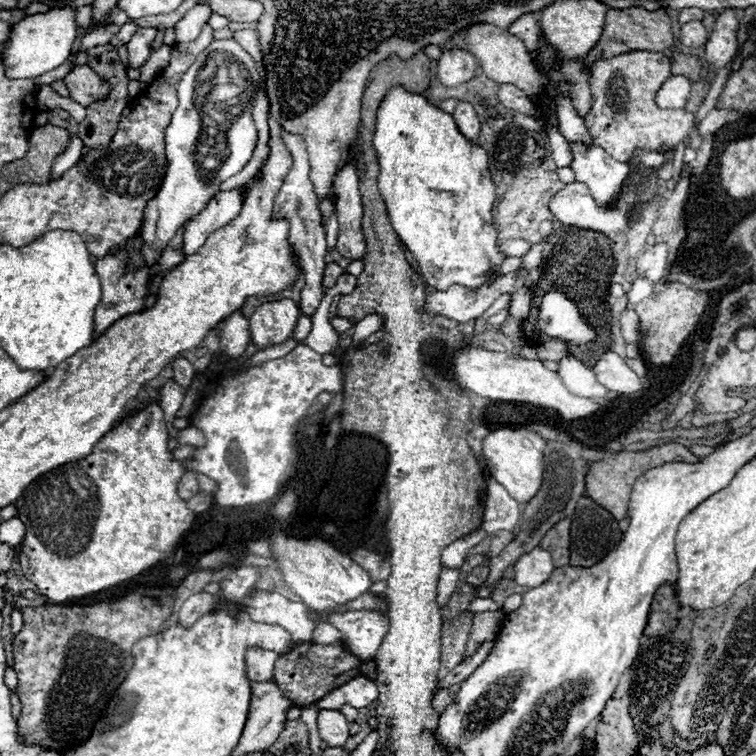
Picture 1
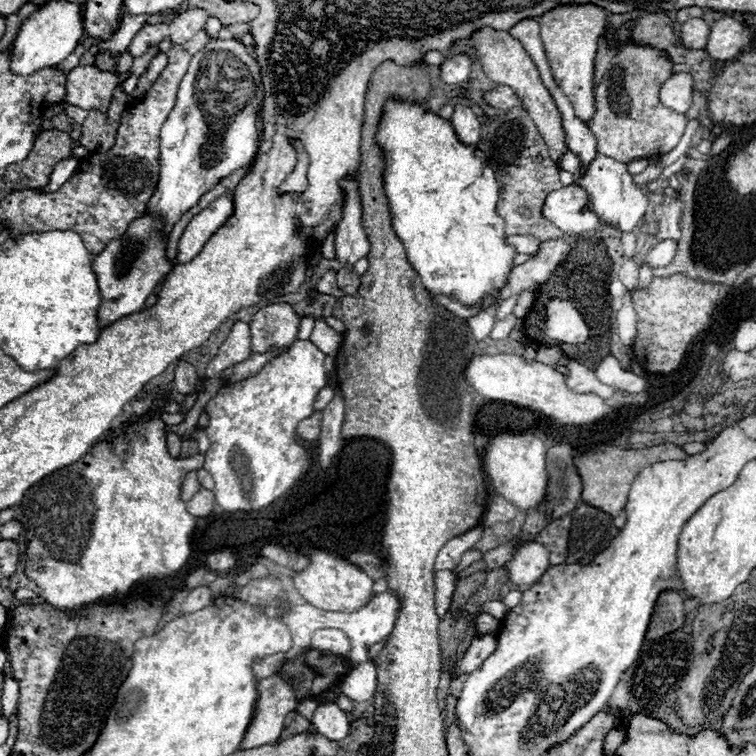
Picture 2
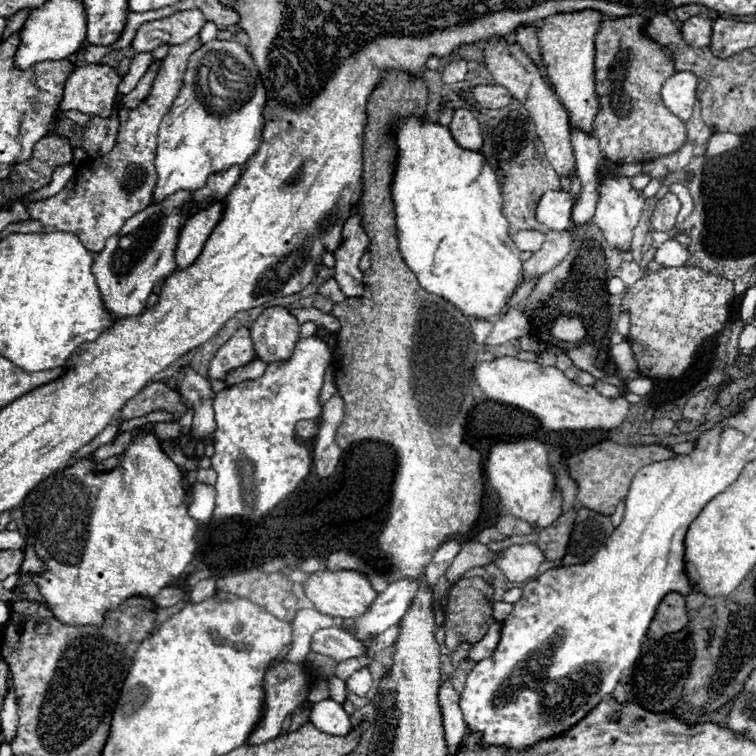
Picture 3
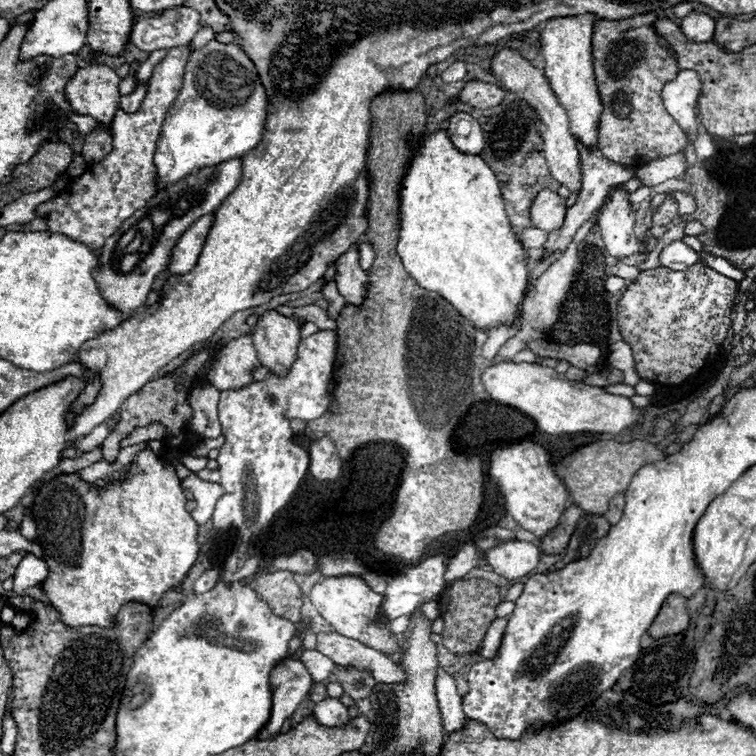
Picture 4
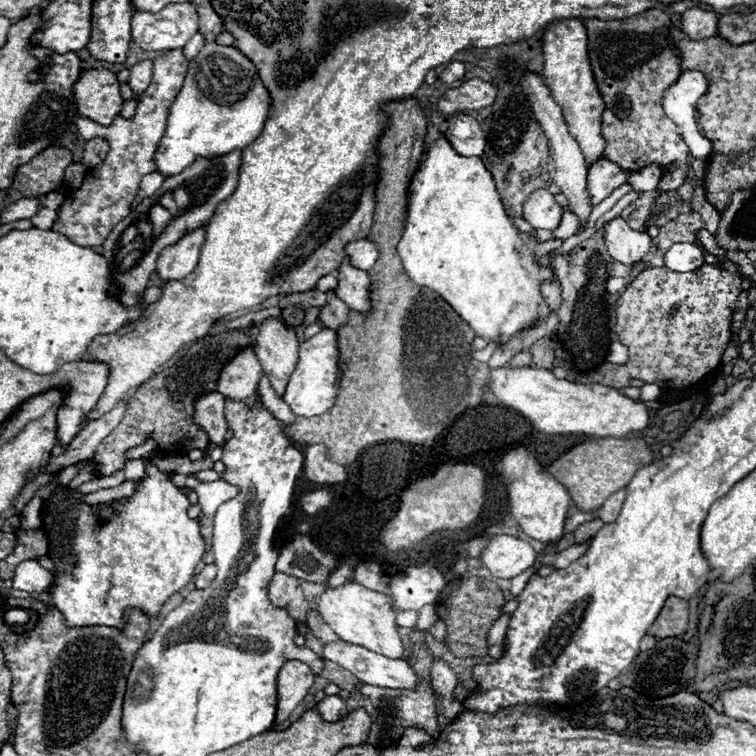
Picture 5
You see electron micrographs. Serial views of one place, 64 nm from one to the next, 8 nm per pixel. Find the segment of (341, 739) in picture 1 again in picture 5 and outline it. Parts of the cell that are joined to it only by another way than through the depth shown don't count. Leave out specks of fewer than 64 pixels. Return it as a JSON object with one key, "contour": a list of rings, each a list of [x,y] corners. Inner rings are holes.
{"contour":[[[326,696],[322,702],[316,704],[316,708],[318,708],[322,720],[326,720],[326,722],[338,722],[348,716],[346,702],[340,696]]]}

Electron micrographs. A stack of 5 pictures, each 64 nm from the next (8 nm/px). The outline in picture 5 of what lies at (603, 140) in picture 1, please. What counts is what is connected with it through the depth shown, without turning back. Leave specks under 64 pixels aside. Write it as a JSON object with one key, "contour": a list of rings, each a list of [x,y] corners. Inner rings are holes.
{"contour":[[[650,8],[624,20],[588,18],[588,54],[592,72],[606,104],[602,114],[602,136],[606,140],[604,154],[624,170],[640,170],[652,162],[668,166],[676,164],[672,176],[662,178],[662,190],[680,188],[686,180],[688,146],[678,126],[666,116],[662,96],[680,76],[680,52],[670,42],[668,14]]]}

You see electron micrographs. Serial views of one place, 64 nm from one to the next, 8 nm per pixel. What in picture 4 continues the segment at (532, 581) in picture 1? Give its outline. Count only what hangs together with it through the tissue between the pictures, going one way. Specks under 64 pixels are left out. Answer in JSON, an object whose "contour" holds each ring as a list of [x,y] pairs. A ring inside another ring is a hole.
{"contour":[[[504,540],[498,548],[486,552],[486,562],[506,580],[520,580],[534,574],[540,562],[538,546],[522,540]]]}

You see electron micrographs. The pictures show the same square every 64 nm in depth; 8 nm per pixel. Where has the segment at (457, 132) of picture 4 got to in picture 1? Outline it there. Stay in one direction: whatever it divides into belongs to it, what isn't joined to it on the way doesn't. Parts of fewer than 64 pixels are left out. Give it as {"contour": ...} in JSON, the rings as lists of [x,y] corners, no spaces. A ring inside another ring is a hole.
{"contour":[[[458,102],[452,116],[456,120],[456,126],[462,130],[462,134],[474,142],[480,134],[480,120],[474,106],[470,102]]]}

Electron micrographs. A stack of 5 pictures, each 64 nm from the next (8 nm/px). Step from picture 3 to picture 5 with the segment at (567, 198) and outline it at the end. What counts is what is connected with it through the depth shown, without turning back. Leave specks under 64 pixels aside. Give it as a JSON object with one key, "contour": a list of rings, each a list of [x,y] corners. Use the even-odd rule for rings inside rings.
{"contour":[[[536,190],[524,202],[524,218],[542,230],[554,230],[562,220],[562,206],[548,190]]]}

